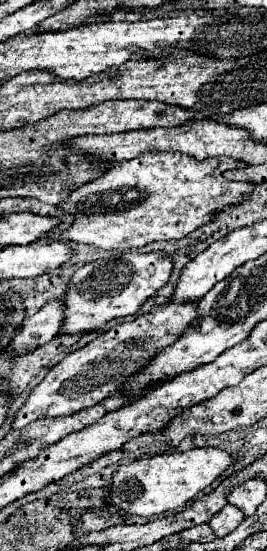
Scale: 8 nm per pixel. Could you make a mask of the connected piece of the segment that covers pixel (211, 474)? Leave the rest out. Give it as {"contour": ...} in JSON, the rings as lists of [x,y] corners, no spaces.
{"contour":[[[201,447],[201,449],[191,449],[185,453],[173,451],[173,453],[143,457],[129,465],[119,467],[113,473],[109,495],[119,509],[133,515],[141,515],[141,517],[159,515],[163,511],[175,511],[185,507],[189,501],[193,501],[231,463],[233,463],[233,457],[229,457],[229,453],[215,447]]]}

